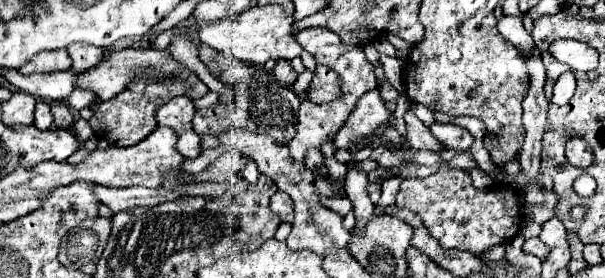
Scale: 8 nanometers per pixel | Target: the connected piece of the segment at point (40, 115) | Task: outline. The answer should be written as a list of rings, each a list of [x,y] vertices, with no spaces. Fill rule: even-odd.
[[[40,100],[36,104],[36,120],[34,120],[34,126],[40,128],[40,130],[48,130],[52,126],[52,114],[50,114],[50,104]]]

